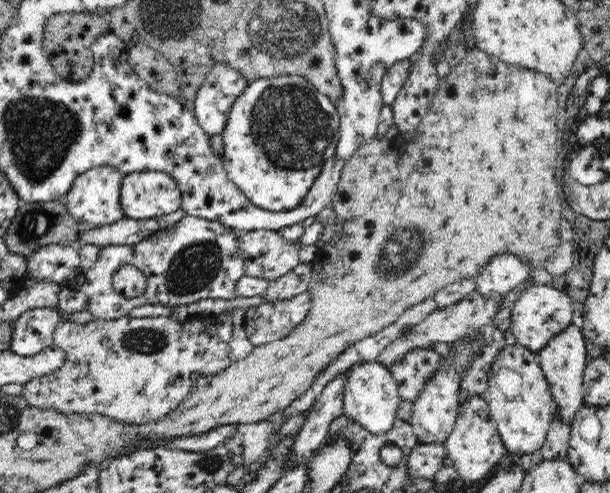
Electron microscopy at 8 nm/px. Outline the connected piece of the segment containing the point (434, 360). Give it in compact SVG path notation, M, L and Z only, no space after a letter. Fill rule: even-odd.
M418 349L395 362L389 369L396 381L401 400L413 403L425 387L426 381L436 374L442 360L443 357L433 349Z

